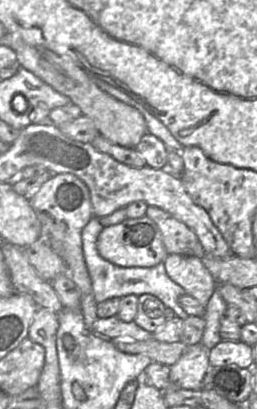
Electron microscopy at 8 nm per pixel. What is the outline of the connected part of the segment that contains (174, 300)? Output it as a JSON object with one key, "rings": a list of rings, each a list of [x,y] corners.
{"rings":[[[92,216],[81,232],[82,251],[84,261],[91,279],[94,299],[97,303],[112,297],[123,297],[125,295],[152,294],[156,296],[164,305],[173,310],[175,316],[185,319],[188,314],[179,304],[180,296],[185,294],[184,289],[175,283],[166,273],[163,262],[152,267],[121,267],[115,265],[100,256],[96,242],[103,226],[98,218]]]}

